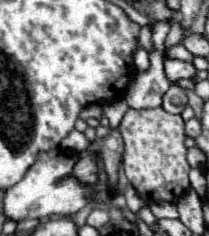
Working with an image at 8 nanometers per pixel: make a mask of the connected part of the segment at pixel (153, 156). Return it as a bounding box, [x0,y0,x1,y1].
[118,107,190,203]

